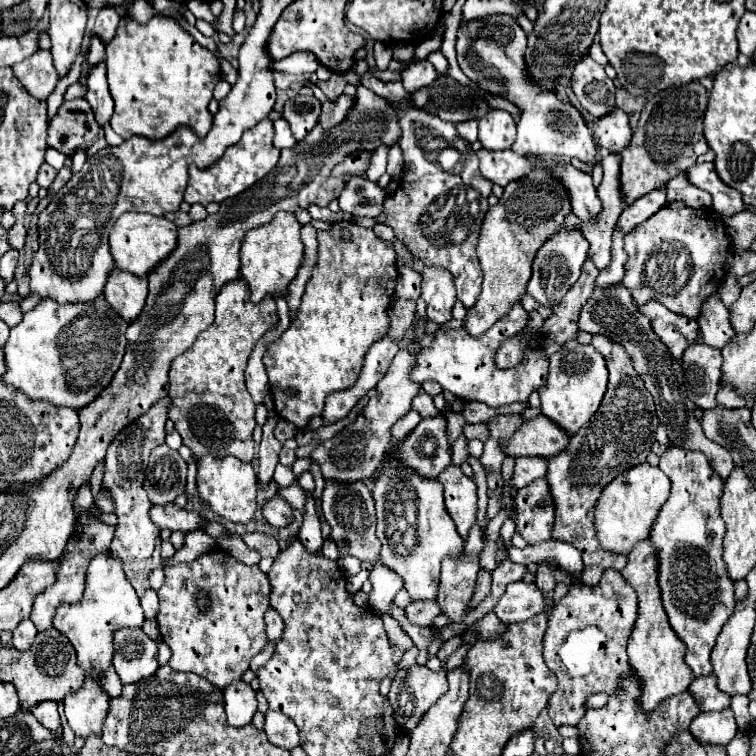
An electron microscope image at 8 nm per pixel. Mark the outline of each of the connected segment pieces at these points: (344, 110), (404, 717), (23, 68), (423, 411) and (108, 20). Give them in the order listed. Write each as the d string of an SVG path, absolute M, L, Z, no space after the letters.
M312 86L312 92L314 92L314 96L316 98L320 98L322 100L322 114L320 114L320 124L326 128L326 132L328 130L332 130L336 124L340 124L344 118L346 118L346 114L348 114L348 110L350 110L350 106L352 106L352 98L348 98L348 96L340 96L334 104L332 102L328 102L326 100L326 96L322 94L322 90L320 88L316 88L316 86Z
M426 666L400 670L392 682L388 700L398 724L410 732L428 712L428 708L448 690L446 672L432 672Z
M38 50L20 64L14 64L12 70L16 78L28 88L28 92L38 100L46 100L58 82L48 50Z
M420 388L420 392L416 394L416 398L412 400L412 408L414 408L422 418L430 418L430 416L436 416L436 414L442 414L442 412L436 410L436 406L434 406L434 402L432 402L432 396L426 394L422 388Z
M112 6L102 8L102 10L98 12L98 16L96 16L94 34L96 34L104 44L108 44L108 42L114 38L114 34L116 34L118 20L120 20L120 18L118 18L118 14L116 14L116 10L114 10Z

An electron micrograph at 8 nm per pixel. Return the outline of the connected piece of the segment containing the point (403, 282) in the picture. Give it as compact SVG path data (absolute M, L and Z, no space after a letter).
M398 268L398 280L396 280L394 297L406 298L406 300L418 300L420 298L420 292L416 290L422 290L422 276L416 274L414 270L410 268Z

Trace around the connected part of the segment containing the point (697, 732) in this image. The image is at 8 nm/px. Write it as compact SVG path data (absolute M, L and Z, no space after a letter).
M726 708L720 712L700 712L692 720L690 732L700 742L726 746L736 736L736 720L734 720L732 708Z

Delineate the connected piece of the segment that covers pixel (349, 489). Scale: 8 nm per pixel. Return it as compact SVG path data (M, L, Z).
M328 482L322 494L322 512L332 528L332 538L340 554L350 554L358 560L372 560L376 564L380 560L380 540L376 536L376 510L372 500L372 482L352 482L352 484L338 484Z

